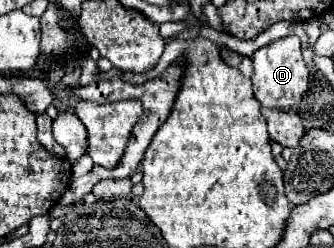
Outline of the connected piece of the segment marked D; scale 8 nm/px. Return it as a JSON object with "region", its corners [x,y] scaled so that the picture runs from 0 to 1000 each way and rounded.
{"region":[[[856,145],[838,153],[802,185],[784,185],[754,218],[754,266],[760,266],[760,387],[766,403],[796,427],[796,435],[838,435],[862,444],[874,435],[904,379],[922,363],[922,323],[928,290],[904,242],[904,202],[898,202],[898,153],[892,145]]]}

